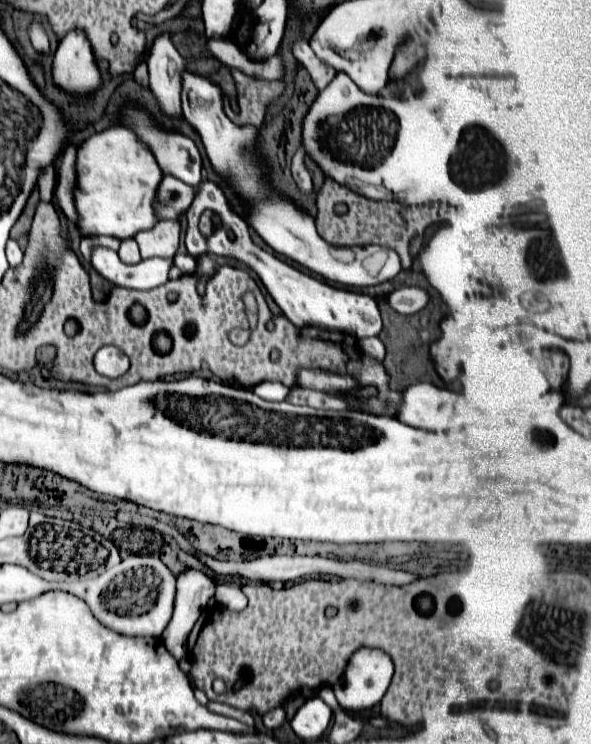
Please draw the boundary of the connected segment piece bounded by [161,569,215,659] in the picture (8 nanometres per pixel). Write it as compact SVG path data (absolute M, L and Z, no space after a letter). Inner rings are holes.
M187 569L177 577L177 599L173 619L169 621L167 629L163 631L161 639L169 653L175 659L181 659L185 653L185 641L197 623L203 607L207 605L209 597L215 595L215 583L201 571Z

